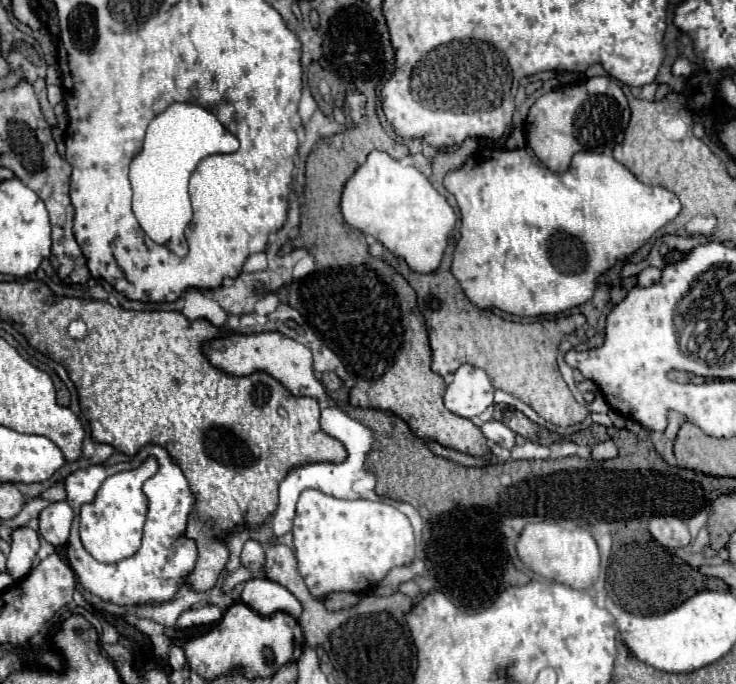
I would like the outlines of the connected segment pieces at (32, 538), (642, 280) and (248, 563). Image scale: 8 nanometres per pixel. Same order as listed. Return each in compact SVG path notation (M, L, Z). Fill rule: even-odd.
M17 527L11 533L11 553L7 555L7 573L13 581L29 575L39 549L39 535L31 527Z
M647 267L637 275L637 287L649 287L661 279L661 269Z
M247 541L245 547L243 547L243 553L241 553L241 563L243 567L251 569L251 571L259 571L263 569L265 565L265 551L263 547L257 543L257 541Z

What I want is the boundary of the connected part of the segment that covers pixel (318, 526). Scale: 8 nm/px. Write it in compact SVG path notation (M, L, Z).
M305 489L297 501L293 525L295 557L305 585L317 599L339 591L369 591L393 567L407 565L415 555L415 535L409 519L383 501L345 501L317 489Z

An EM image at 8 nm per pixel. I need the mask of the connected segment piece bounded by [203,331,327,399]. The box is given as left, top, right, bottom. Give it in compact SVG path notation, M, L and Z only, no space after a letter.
M267 331L267 333L253 333L253 335L241 335L241 333L227 333L221 337L215 337L211 341L203 343L203 353L207 355L209 363L227 375L233 377L245 377L255 371L265 371L277 381L281 381L293 395L305 395L313 399L323 399L325 387L321 381L313 375L313 357L309 347L301 345L299 341L281 335L279 331Z

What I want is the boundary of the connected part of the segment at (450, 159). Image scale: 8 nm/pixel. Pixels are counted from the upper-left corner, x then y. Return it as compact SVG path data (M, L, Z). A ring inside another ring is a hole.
M465 139L461 147L457 147L455 151L439 151L433 159L433 177L431 177L431 183L433 187L451 203L451 207L457 211L457 205L453 201L453 197L447 193L447 189L443 187L443 177L449 173L449 171L455 171L455 169L461 169L463 163L475 153L477 149L477 139Z

